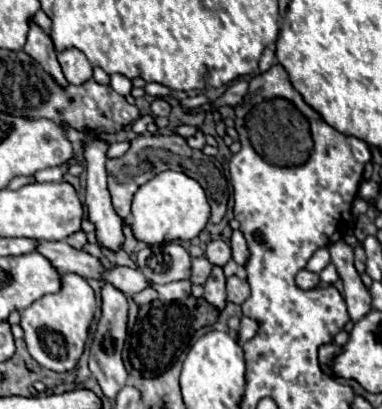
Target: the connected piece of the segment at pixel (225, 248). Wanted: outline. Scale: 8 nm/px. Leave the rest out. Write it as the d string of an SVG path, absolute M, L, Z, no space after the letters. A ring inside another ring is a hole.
M221 239L211 241L211 243L207 245L207 249L205 249L205 257L207 257L213 265L223 267L223 265L231 259L231 247L229 247L225 241L221 241Z

